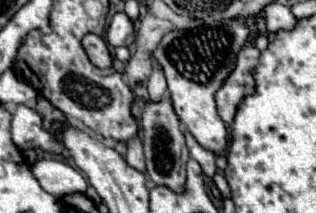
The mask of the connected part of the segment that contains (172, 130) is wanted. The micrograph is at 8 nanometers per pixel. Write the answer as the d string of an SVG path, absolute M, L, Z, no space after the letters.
M163 99L161 103L147 103L143 107L141 115L141 127L143 127L143 149L147 159L147 175L153 181L153 185L165 185L175 193L185 191L185 163L189 159L189 151L185 145L185 135L181 131L181 123L171 107L169 99Z

